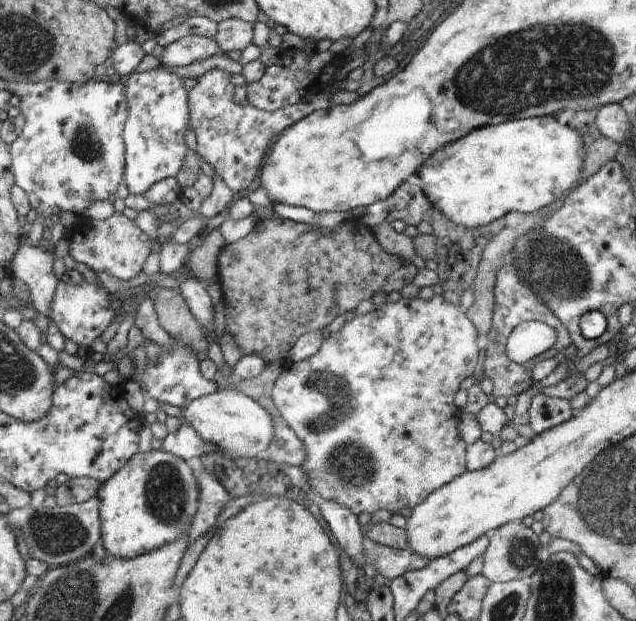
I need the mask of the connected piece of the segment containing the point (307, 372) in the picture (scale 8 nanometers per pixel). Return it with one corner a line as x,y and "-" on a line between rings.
434,294
430,300
417,297
401,297
396,302
389,301
384,305
364,315
347,319
341,329
334,333
326,333
321,347
315,354
298,362
288,362
283,371
277,377
273,389
270,392
272,402
280,412
283,420
295,431
302,444
305,445
305,460
302,462
302,471
306,474
310,492
316,503
319,501
333,501
342,507
348,508
354,515
374,514
377,510
388,510
392,514
407,508
414,509
421,504
427,496
438,488
446,485
450,480
463,474
466,468
466,442
460,439
458,422
461,419
462,410
455,405
455,394
461,388
460,384
468,376
473,377
475,366
479,362
477,347
477,332
473,323
463,310
457,305
451,304
442,295

